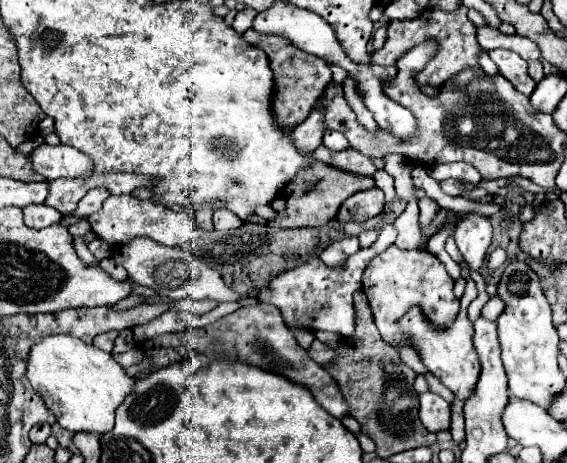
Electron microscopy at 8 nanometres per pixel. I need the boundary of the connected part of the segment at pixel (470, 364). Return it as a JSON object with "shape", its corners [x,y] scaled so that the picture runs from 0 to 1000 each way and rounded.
{"shape":[[[818,568],[810,570],[813,577],[813,596],[822,605],[824,616],[818,637],[811,646],[811,678],[804,683],[804,691],[797,695],[797,704],[769,704],[758,691],[751,691],[748,678],[741,678],[741,670],[734,661],[727,661],[702,695],[698,704],[709,708],[709,717],[720,726],[723,747],[734,756],[741,782],[769,812],[780,821],[783,834],[790,834],[808,860],[822,864],[822,855],[829,855],[832,847],[832,829],[840,829],[843,808],[847,808],[847,782],[843,769],[832,752],[832,717],[836,704],[829,700],[829,691],[822,687],[822,665],[841,641],[843,631],[840,611],[827,594],[827,583]]]}

